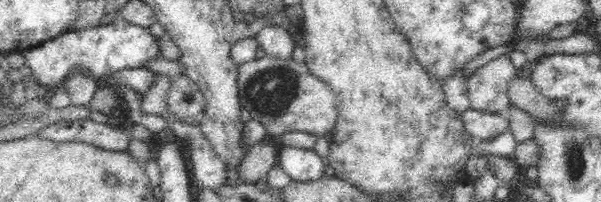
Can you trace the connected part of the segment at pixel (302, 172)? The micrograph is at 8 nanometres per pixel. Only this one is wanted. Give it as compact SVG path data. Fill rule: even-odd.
M283 146L278 151L278 166L299 182L311 182L324 177L326 158L321 158L311 149Z

